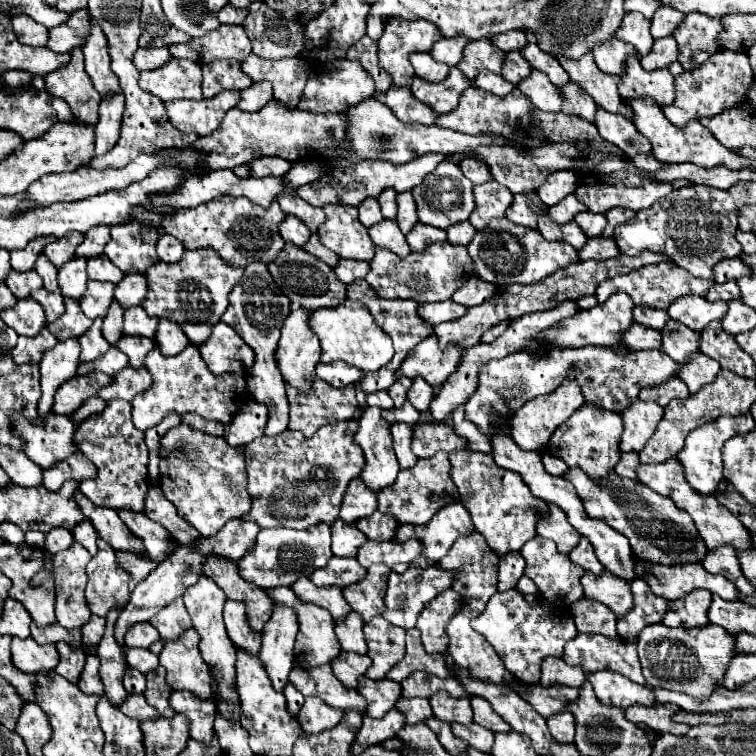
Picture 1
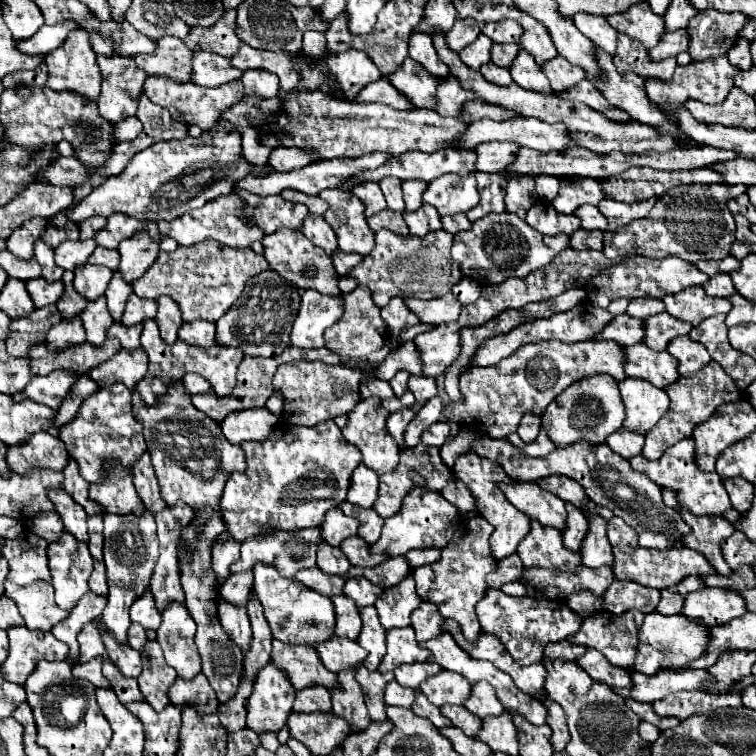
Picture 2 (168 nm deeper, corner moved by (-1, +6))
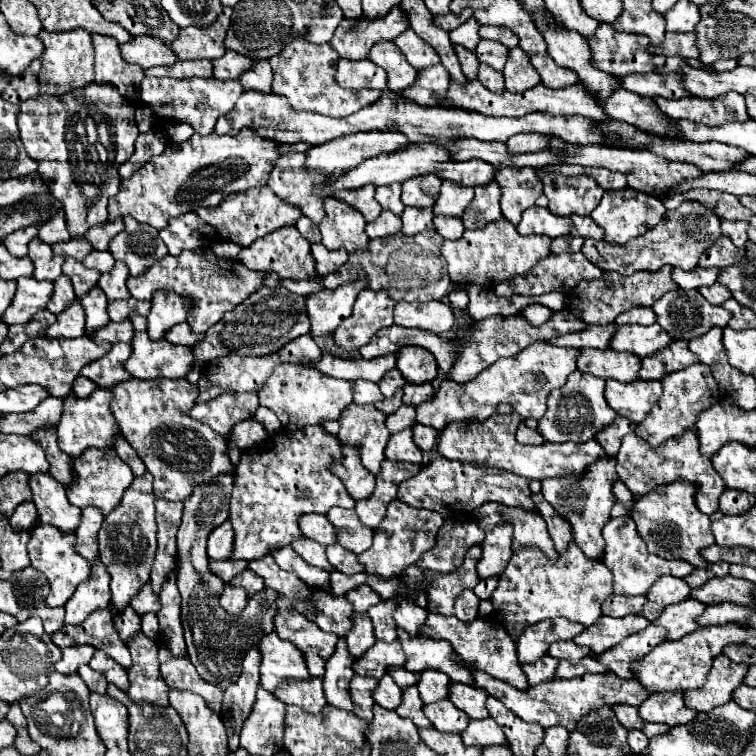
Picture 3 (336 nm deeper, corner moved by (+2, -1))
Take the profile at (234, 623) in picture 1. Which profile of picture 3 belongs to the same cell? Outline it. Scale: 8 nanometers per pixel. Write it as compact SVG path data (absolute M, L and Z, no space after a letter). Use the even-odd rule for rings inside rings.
M245 569L231 581L231 585L243 587L243 589L247 589L249 595L255 595L257 591L261 591L265 587L265 581L259 579L259 575L255 575L251 569Z

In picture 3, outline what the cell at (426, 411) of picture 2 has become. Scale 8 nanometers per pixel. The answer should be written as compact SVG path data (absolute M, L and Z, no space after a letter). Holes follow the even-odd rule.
M411 429L399 431L391 435L387 447L385 447L385 459L389 461L409 461L409 463L421 463L423 453L419 447L415 447L411 439Z

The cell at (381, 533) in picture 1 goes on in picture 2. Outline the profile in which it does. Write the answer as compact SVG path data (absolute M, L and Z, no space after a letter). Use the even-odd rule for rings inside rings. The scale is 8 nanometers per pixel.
M342 504L340 506L348 516L354 516L362 528L358 530L358 536L364 538L368 544L374 544L380 536L380 530L382 530L382 524L384 524L384 518L378 516L376 510L364 510L364 508L354 508L352 504Z

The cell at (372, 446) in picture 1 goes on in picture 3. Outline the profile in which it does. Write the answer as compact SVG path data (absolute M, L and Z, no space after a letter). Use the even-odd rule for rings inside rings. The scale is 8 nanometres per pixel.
M355 403L347 405L339 417L341 429L337 433L337 439L341 443L359 447L363 467L373 475L379 473L379 467L385 459L383 451L391 437L389 429L385 427L385 419L387 415L373 405Z

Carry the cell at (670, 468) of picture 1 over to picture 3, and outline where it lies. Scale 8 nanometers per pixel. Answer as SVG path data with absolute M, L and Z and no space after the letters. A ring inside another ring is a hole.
M693 425L687 427L681 435L671 437L657 447L651 447L647 441L637 437L635 433L625 435L621 439L621 449L617 453L617 471L619 471L619 479L627 487L631 487L631 491L635 491L635 495L647 495L647 491L651 491L655 485L667 483L671 479L679 479L679 477L689 479L697 487L695 501L697 501L699 511L703 511L705 515L719 511L719 497L727 489L723 479L715 471L711 459L701 455L697 429Z

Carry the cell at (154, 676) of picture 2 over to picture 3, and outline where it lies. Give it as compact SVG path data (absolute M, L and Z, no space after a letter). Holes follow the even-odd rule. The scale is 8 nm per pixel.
M139 631L127 641L127 647L131 651L133 665L127 669L129 687L125 693L135 701L149 701L167 707L169 687L159 671L157 643Z

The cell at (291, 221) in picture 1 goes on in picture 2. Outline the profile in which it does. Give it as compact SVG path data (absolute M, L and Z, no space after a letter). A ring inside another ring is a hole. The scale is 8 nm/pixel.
M238 192L242 198L246 198L246 204L254 204L258 212L254 212L254 222L266 232L278 232L282 228L288 230L300 230L302 220L308 214L308 208L304 204L288 202L282 196L270 196L262 200L260 196L248 194L248 192Z

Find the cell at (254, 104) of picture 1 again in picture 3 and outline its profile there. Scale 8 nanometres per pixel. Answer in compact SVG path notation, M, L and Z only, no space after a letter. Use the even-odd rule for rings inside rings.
M259 59L255 61L241 77L239 83L243 85L245 91L249 89L259 89L259 91L271 91L271 83L273 83L273 71L267 59Z

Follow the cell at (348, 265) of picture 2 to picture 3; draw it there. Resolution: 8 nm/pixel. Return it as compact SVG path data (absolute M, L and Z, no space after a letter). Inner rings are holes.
M321 243L311 245L311 255L315 259L315 271L319 277L329 275L331 271L335 271L335 267L341 267L343 261L347 261L347 251L343 251L343 249L329 251Z

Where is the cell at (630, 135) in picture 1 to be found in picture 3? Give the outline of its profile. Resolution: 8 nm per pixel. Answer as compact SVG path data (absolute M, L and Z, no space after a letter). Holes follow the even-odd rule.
M477 79L467 81L465 85L451 81L447 95L443 99L439 99L439 105L441 107L457 107L457 109L465 109L465 111L477 111L477 113L495 115L495 117L523 117L531 111L547 111L551 115L583 115L583 117L591 117L591 119L599 119L599 121L607 119L603 115L603 111L599 111L599 105L591 103L591 99L587 99L587 93L579 85L551 89L543 83L539 83L539 85L523 91L523 93L511 93L505 89L499 95L499 93L491 93L489 89L485 89Z

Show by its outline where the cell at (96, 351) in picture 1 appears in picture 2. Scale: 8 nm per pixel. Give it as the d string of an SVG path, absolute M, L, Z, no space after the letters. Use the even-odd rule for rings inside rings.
M102 296L102 300L96 300L94 304L86 306L86 312L82 312L80 316L84 330L86 330L86 338L90 344L94 346L102 346L106 340L106 332L108 328L114 324L108 308L106 308L106 298Z

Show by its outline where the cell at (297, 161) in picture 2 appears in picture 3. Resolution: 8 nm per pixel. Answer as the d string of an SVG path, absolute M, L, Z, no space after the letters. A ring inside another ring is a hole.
M365 131L359 135L343 135L307 151L307 167L323 169L327 175L335 169L349 171L363 159L407 147L409 139L401 131Z

